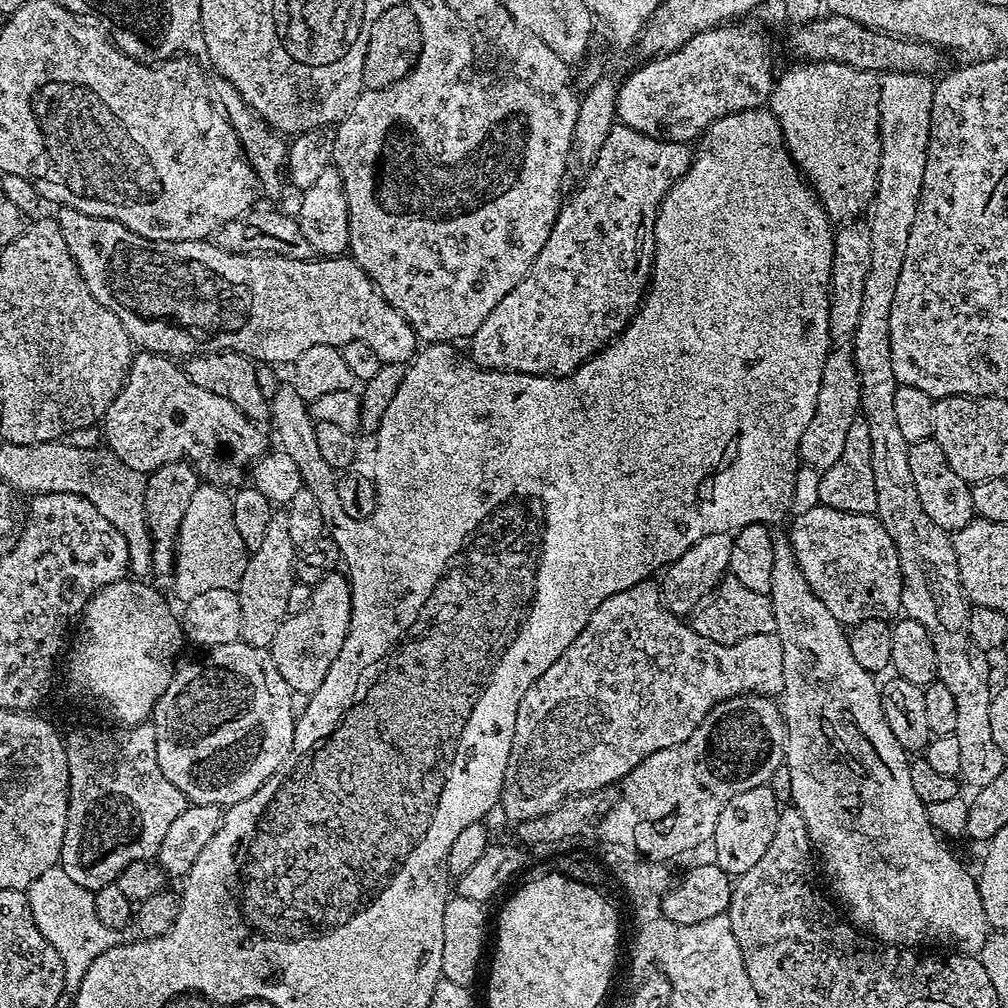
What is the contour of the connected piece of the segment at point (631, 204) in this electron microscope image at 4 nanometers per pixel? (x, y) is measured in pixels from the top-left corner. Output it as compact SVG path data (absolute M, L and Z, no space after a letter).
M619 122L612 125L606 142L597 152L595 160L591 161L589 168L592 169L589 170L584 185L569 204L567 201L561 207L556 224L552 227L550 238L546 246L542 246L542 254L538 254L532 271L522 282L518 282L518 286L514 286L514 290L510 290L510 294L506 294L506 298L502 298L502 302L498 302L498 306L494 306L494 310L490 310L486 322L482 322L478 333L478 341L480 340L479 367L494 372L525 372L531 376L567 376L579 368L584 361L595 356L598 346L607 346L616 339L618 335L616 312L635 313L650 283L652 262L656 259L656 213L660 207L656 200L659 200L660 203L664 201L664 195L668 192L668 180L664 180L664 148L656 148L656 144L652 144L656 137L649 136L647 140L644 140L646 134L639 132L638 135L632 136L634 131Z

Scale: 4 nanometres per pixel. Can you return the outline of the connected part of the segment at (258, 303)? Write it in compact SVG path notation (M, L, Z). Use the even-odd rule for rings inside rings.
M61 207L57 212L60 213L55 213L54 219L62 230L62 238L66 238L66 246L70 246L70 254L74 258L86 286L90 286L90 294L94 294L94 298L98 298L98 302L102 302L102 306L106 306L106 310L110 310L118 317L122 326L126 326L133 345L139 346L141 349L157 354L171 354L176 358L181 358L180 356L191 358L205 352L241 352L253 362L265 360L270 364L268 366L284 364L287 360L288 363L295 362L303 352L310 350L310 346L318 346L319 344L339 346L351 340L366 342L366 346L373 347L374 352L385 364L407 365L418 351L418 337L415 329L412 328L412 323L393 306L391 301L382 295L372 277L351 258L293 258L277 254L231 252L226 248L221 248L211 239L151 240L129 232L128 228L122 226L122 222L117 220L82 214L82 210L74 210L73 208Z

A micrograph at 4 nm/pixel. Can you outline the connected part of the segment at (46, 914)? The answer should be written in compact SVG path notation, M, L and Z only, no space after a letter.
M54 867L46 870L26 889L30 914L46 942L54 948L64 963L64 991L74 994L80 989L86 970L98 958L117 943L117 933L110 931L102 922L98 922L98 914L94 911L94 895L82 886L71 881L66 870Z

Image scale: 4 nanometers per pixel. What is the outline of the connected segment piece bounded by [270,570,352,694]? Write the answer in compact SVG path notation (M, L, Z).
M333 570L314 588L311 604L304 612L289 615L282 622L278 634L274 634L271 654L278 666L278 674L286 678L293 692L313 693L322 686L334 658L346 642L352 617L352 586L347 575Z

